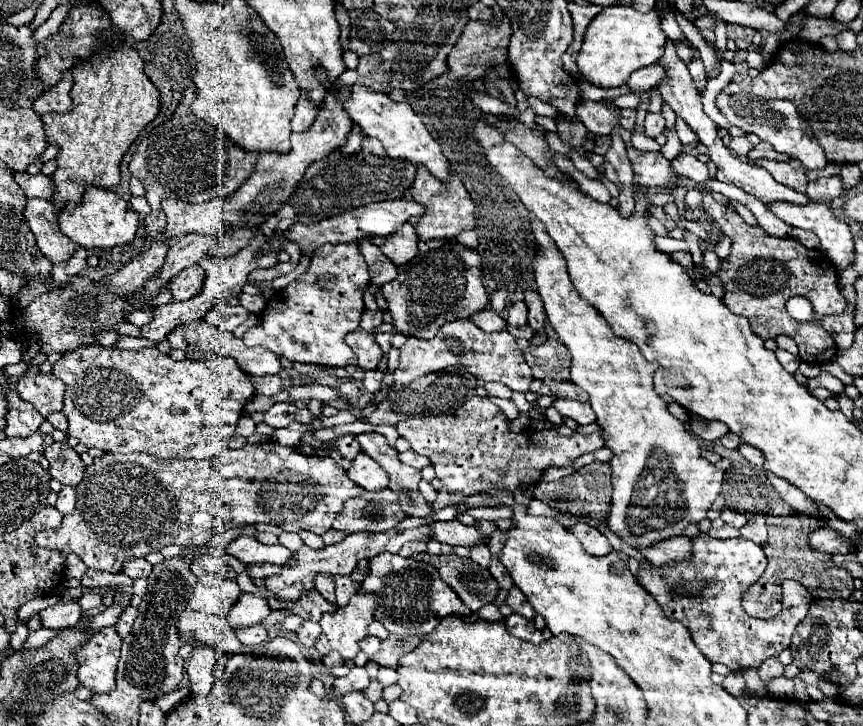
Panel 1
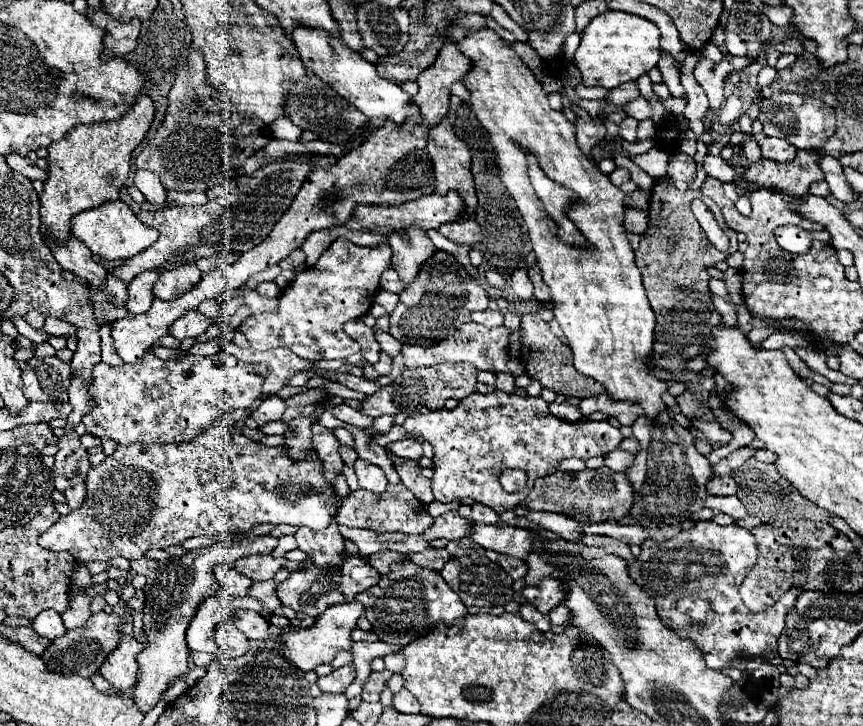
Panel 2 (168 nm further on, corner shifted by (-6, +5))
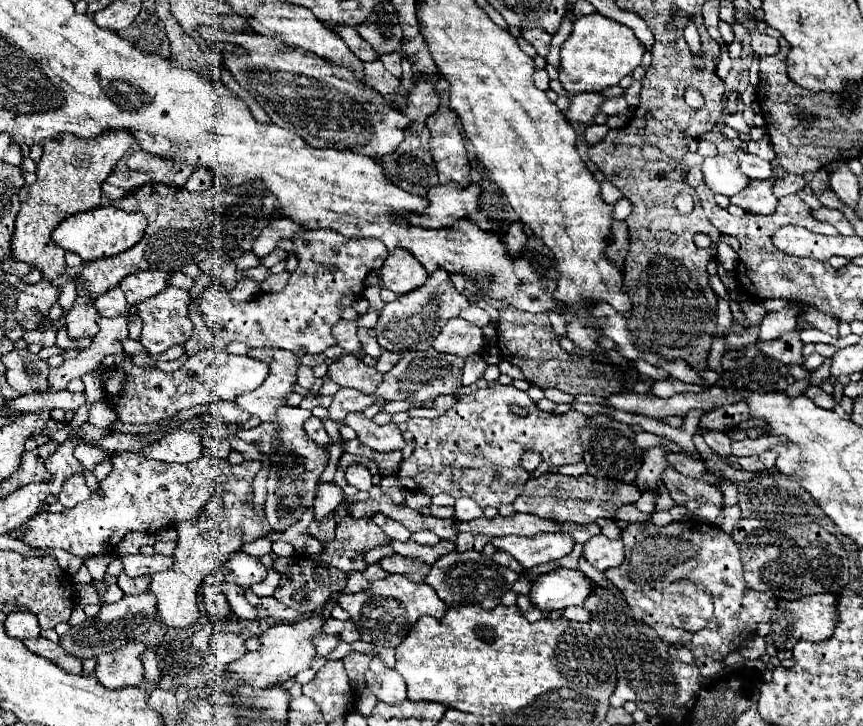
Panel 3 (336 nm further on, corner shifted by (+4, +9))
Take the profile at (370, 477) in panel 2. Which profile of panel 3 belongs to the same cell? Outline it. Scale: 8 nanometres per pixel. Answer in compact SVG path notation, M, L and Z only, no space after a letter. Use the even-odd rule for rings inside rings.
M356 463L346 469L346 481L360 491L368 491L372 487L372 473L366 465Z

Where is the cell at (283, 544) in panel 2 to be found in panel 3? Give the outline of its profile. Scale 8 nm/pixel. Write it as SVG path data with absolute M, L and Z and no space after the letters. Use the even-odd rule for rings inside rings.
M268 537L256 539L256 541L248 543L248 545L244 545L242 551L248 553L248 555L254 555L254 557L264 557L264 555L270 555L272 553L272 541Z

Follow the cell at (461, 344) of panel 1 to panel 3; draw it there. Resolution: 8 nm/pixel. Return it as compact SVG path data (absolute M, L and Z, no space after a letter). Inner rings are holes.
M454 317L444 325L440 335L434 339L432 347L440 353L450 353L466 359L482 351L484 331L462 317Z

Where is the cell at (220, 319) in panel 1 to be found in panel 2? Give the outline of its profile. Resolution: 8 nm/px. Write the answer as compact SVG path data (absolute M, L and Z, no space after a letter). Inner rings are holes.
M206 299L206 303L202 303L202 307L198 307L198 311L204 313L206 317L214 319L214 321L220 317L220 307L218 307L218 303L214 299Z

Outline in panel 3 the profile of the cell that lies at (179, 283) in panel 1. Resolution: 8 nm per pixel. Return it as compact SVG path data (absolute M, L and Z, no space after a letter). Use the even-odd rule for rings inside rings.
M138 271L124 277L124 281L120 281L120 287L128 303L132 305L158 295L162 289L168 287L168 279L170 273L166 271Z

